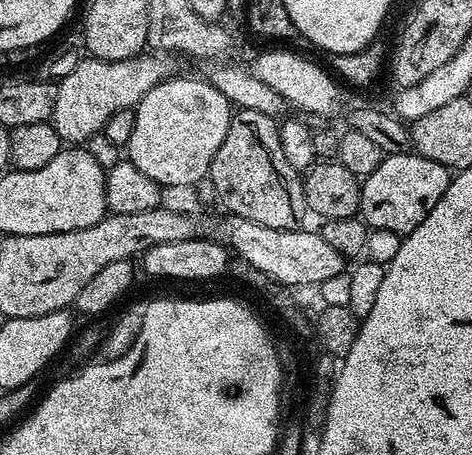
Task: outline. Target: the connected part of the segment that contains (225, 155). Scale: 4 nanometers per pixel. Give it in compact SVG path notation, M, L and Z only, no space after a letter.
M236 110L229 121L229 129L225 133L225 141L221 141L221 149L211 162L209 183L215 186L215 195L227 206L226 210L232 215L240 215L249 221L257 221L257 225L269 225L269 229L296 230L303 218L308 218L309 212L303 181L300 172L289 165L285 152L281 149L279 123L265 113L256 111Z

